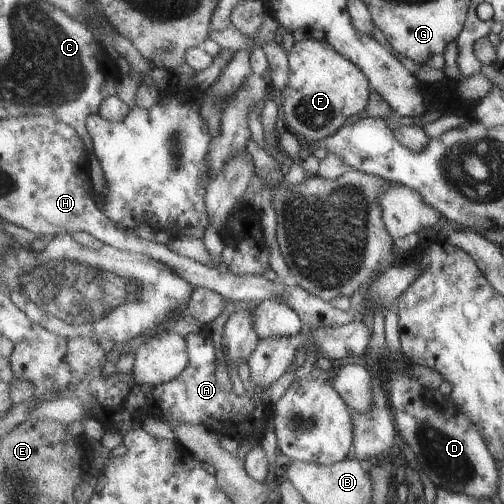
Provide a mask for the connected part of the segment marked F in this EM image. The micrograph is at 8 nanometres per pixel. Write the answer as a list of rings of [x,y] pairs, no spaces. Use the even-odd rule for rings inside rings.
[[[309,38],[295,43],[289,53],[289,58],[291,80],[282,92],[282,97],[285,99],[282,105],[286,119],[284,128],[292,131],[299,139],[307,140],[307,142],[327,139],[352,121],[355,115],[359,115],[359,112],[368,110],[367,104],[370,103],[373,91],[369,78],[357,64],[339,53],[325,38],[322,40]]]

